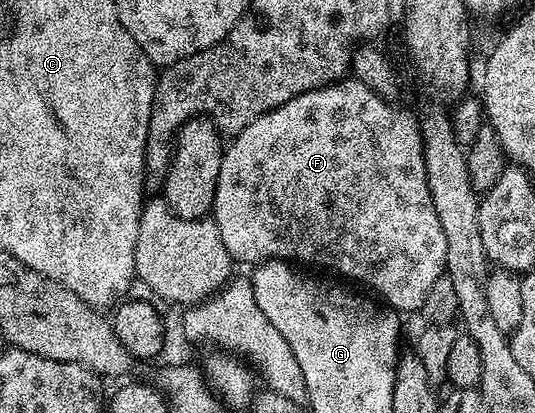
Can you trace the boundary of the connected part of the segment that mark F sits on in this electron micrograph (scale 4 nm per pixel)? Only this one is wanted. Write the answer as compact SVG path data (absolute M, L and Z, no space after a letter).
M354 78L336 80L324 88L309 90L289 103L282 104L272 112L261 114L245 130L238 132L224 147L221 158L221 174L217 174L215 187L215 206L213 219L217 230L221 234L221 242L225 242L225 250L229 250L232 261L248 266L262 264L265 260L295 259L308 260L311 264L324 264L359 284L368 284L376 297L383 296L382 303L386 307L400 313L418 313L425 302L425 294L433 287L433 282L444 275L445 262L445 234L441 231L441 222L437 219L437 210L433 206L433 198L429 194L427 175L425 174L425 158L423 157L423 134L421 124L403 108L397 107L390 100L383 100L381 96L369 90L368 86Z

